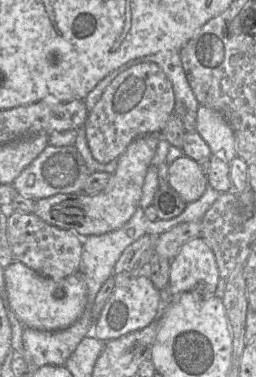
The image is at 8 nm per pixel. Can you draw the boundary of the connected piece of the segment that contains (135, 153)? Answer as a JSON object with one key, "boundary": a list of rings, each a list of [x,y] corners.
{"boundary":[[[147,134],[136,138],[117,159],[117,168],[101,192],[56,194],[43,198],[37,200],[33,213],[51,225],[73,231],[79,237],[102,235],[122,227],[140,207],[144,179],[159,139],[158,134]]]}

